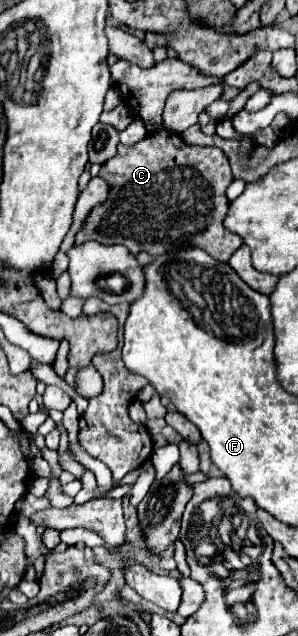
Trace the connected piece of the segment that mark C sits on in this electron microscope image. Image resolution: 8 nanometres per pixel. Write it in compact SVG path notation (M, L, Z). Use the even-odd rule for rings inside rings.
M168 129L154 131L146 139L136 143L134 147L126 147L120 143L118 155L114 155L110 161L102 165L100 177L112 185L110 197L104 205L92 209L84 227L76 235L76 245L84 241L96 241L102 245L124 245L134 255L140 251L146 251L148 245L164 245L164 251L158 251L158 253L172 253L172 251L180 251L188 247L200 247L202 251L206 251L208 255L212 255L214 259L222 263L228 263L232 253L242 245L242 239L236 233L226 231L222 225L230 205L226 197L226 189L234 181L234 177L228 165L228 157L216 147L188 147L180 135ZM158 211L160 213L164 211L164 221L158 221L154 217Z

